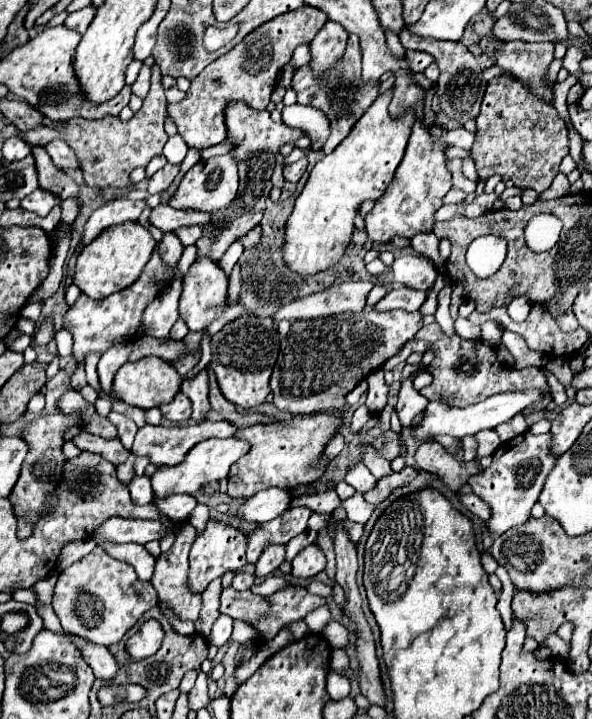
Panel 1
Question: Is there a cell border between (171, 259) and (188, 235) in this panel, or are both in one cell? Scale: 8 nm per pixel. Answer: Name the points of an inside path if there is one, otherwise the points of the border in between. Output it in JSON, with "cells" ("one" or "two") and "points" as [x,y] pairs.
{"cells":"two","points":[[173,232],[174,234],[176,234],[176,236],[178,236],[184,248]]}

